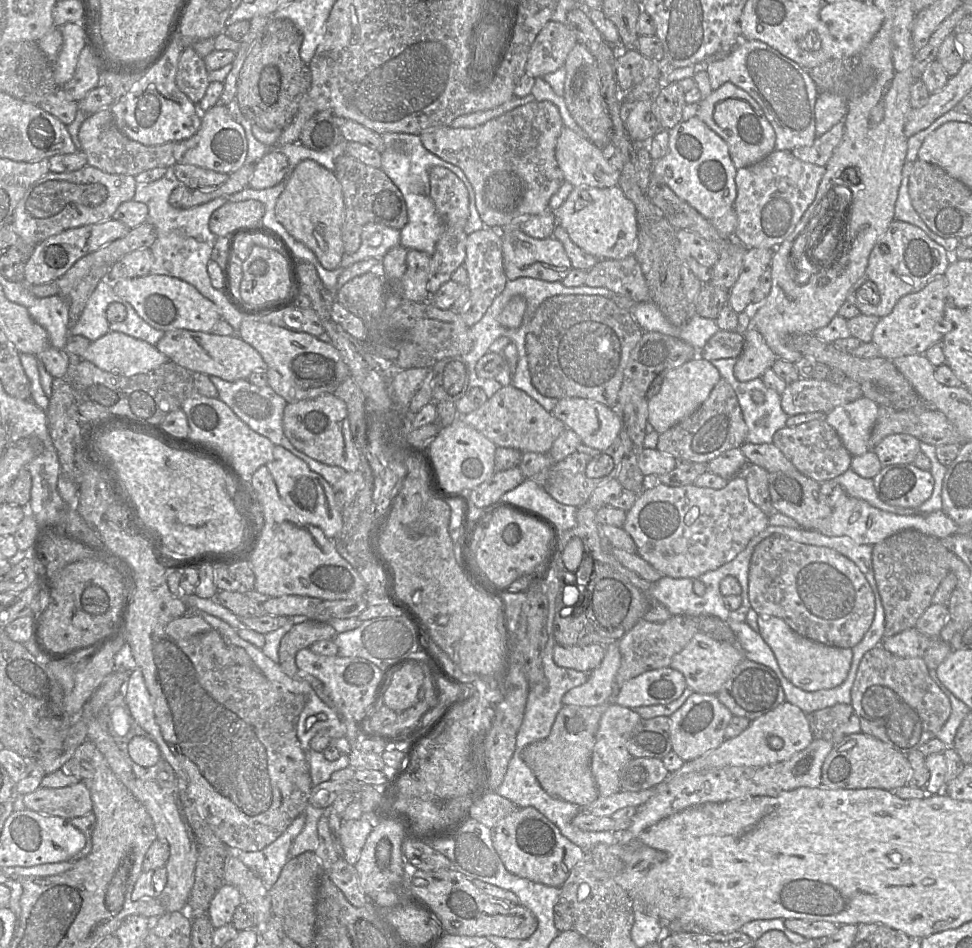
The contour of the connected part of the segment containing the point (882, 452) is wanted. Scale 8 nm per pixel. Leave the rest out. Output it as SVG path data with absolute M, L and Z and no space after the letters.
M909 434L886 436L872 450L876 453L882 467L895 464L913 463L921 451L921 441Z

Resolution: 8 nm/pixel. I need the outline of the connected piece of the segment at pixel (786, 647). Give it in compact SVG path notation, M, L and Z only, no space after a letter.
M759 615L759 633L773 651L784 676L796 687L805 691L832 689L847 678L852 649L826 646L798 634L782 619L770 615Z

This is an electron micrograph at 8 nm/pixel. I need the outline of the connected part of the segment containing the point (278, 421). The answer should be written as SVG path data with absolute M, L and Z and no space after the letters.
M209 376L218 390L218 398L228 405L231 410L253 431L268 438L274 445L282 446L296 457L303 460L309 468L320 474L331 486L341 479L347 472L338 466L330 466L318 462L297 450L284 434L283 415L287 401L278 395L269 385L259 387L251 384L247 379L226 381L217 376Z

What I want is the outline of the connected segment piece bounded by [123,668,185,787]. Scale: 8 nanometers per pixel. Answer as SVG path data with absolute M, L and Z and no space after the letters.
M139 668L130 672L123 697L131 717L157 744L161 756L169 763L185 787L185 774L162 737L142 671Z

